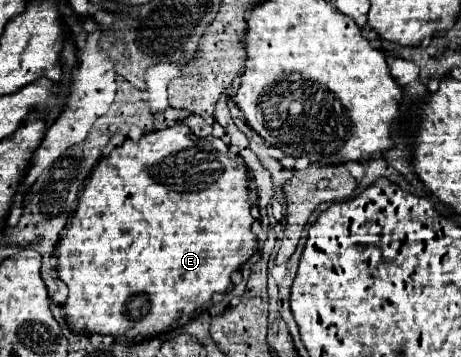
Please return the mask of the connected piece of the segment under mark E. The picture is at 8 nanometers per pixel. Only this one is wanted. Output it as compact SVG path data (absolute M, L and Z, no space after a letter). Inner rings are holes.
M176 123L174 127L166 127L162 131L152 131L152 133L144 133L140 137L140 141L132 141L126 139L120 147L114 147L112 153L100 161L96 165L96 169L92 171L92 175L88 177L84 189L80 191L80 199L78 199L78 209L74 211L74 215L70 217L68 229L66 229L66 237L60 239L60 251L58 251L58 277L68 285L70 293L68 299L64 303L64 315L70 323L70 327L76 333L102 333L102 335L128 335L130 339L146 339L146 337L154 337L164 333L174 319L184 317L184 315L192 315L196 309L200 309L202 305L210 303L212 297L216 293L224 293L230 287L230 275L240 269L240 265L244 265L254 251L258 249L256 237L250 231L254 217L250 213L250 179L248 179L248 171L244 161L230 153L228 145L214 137L196 137L190 127L186 123Z

